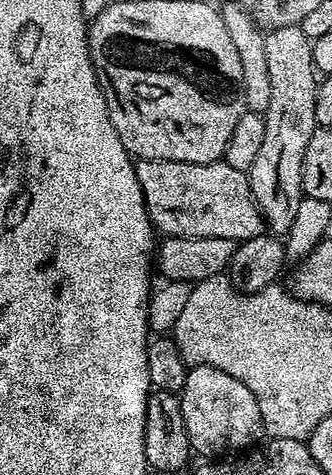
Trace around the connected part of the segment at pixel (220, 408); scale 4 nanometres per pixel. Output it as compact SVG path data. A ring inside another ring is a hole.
M195 364L186 373L186 381L180 393L184 426L188 430L191 449L202 458L226 458L231 454L241 453L259 443L263 435L260 406L256 406L256 398L240 378L232 378L232 374L224 374L224 370L216 370L207 364Z

